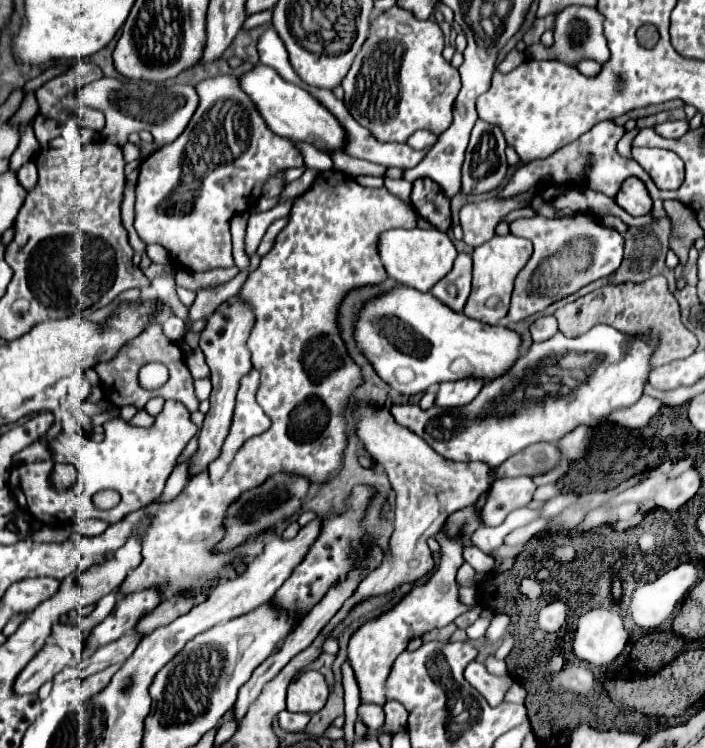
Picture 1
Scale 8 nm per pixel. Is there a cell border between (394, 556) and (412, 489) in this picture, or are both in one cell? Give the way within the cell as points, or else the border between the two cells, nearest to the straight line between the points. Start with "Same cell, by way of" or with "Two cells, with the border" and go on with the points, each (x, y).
Same cell, by way of (407, 540)

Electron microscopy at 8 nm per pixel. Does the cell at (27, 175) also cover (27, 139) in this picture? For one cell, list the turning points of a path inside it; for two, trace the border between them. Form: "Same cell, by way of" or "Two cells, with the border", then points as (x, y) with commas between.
Two cells, with the border (17, 171), (26, 162), (34, 160)

